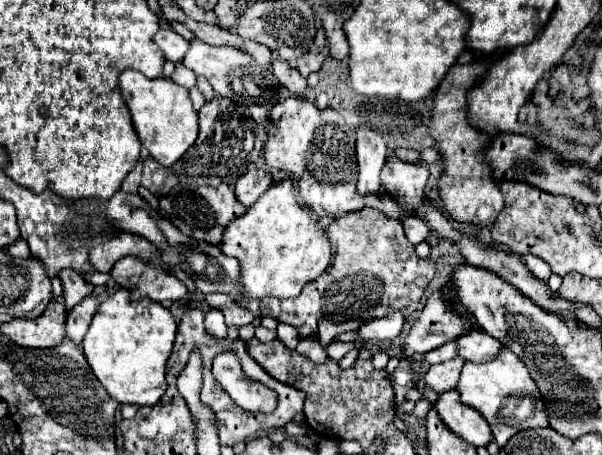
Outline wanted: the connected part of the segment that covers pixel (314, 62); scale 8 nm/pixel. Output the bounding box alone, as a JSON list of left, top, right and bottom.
[296,44,328,76]

